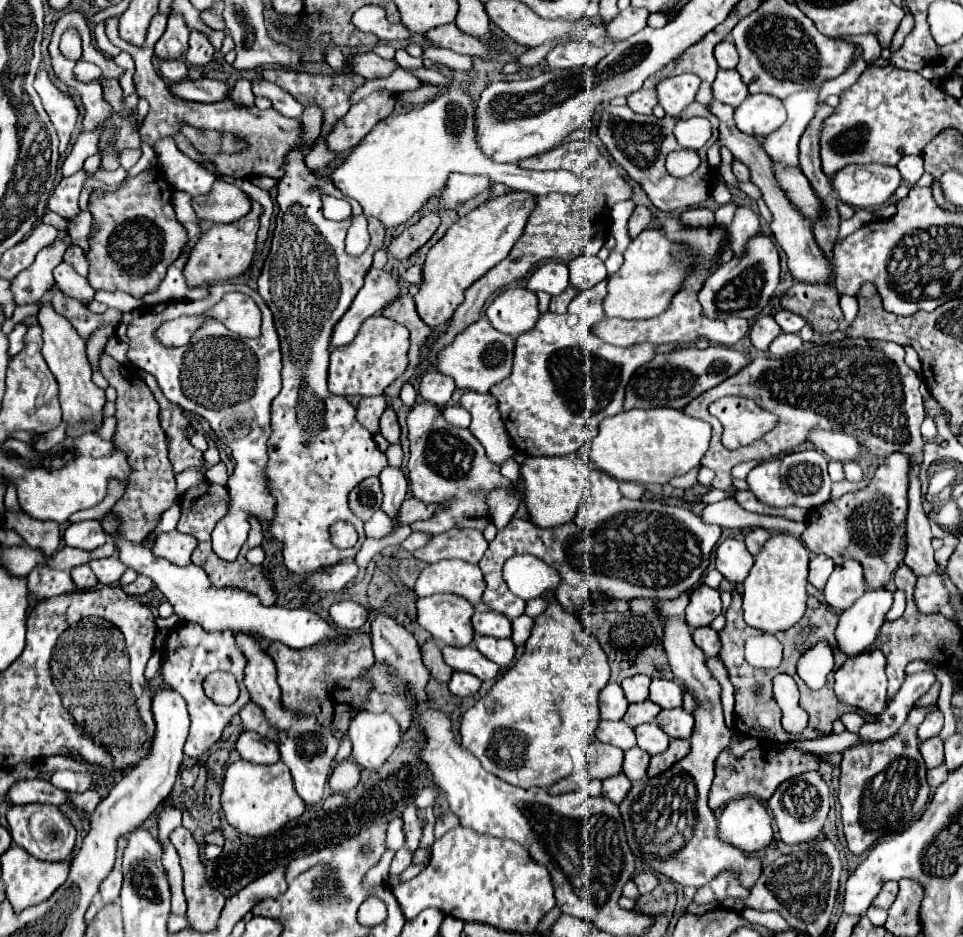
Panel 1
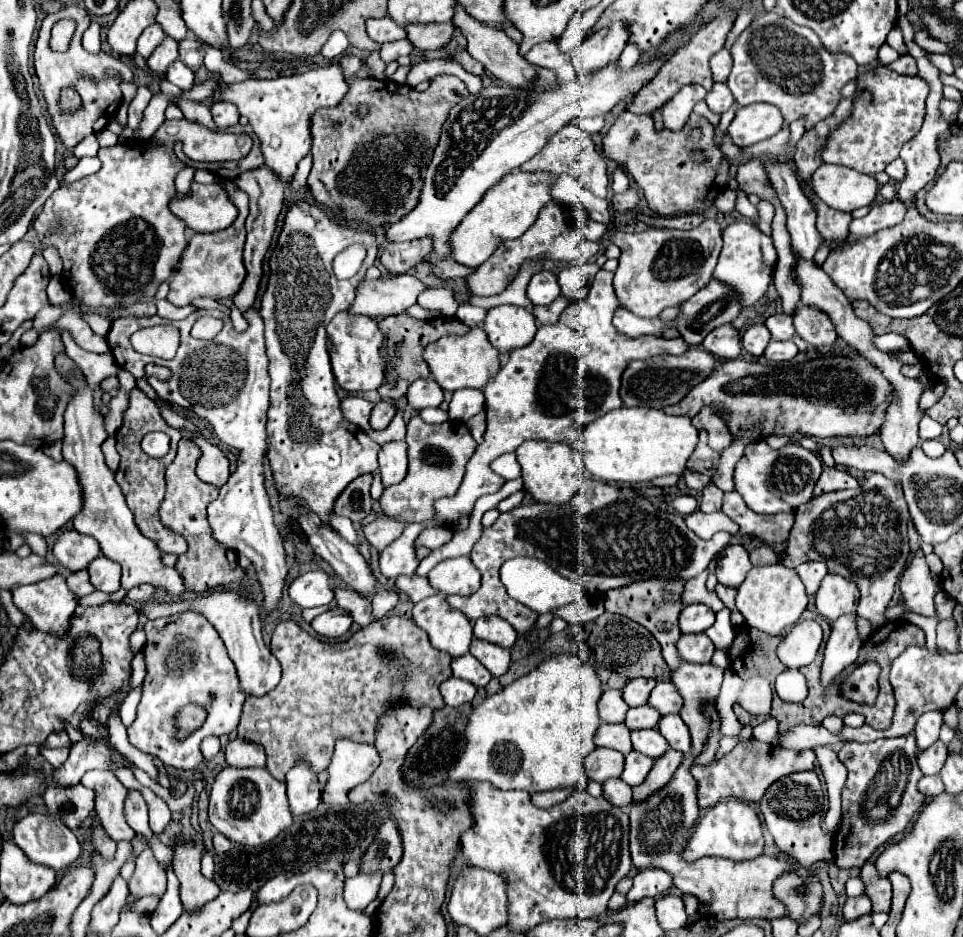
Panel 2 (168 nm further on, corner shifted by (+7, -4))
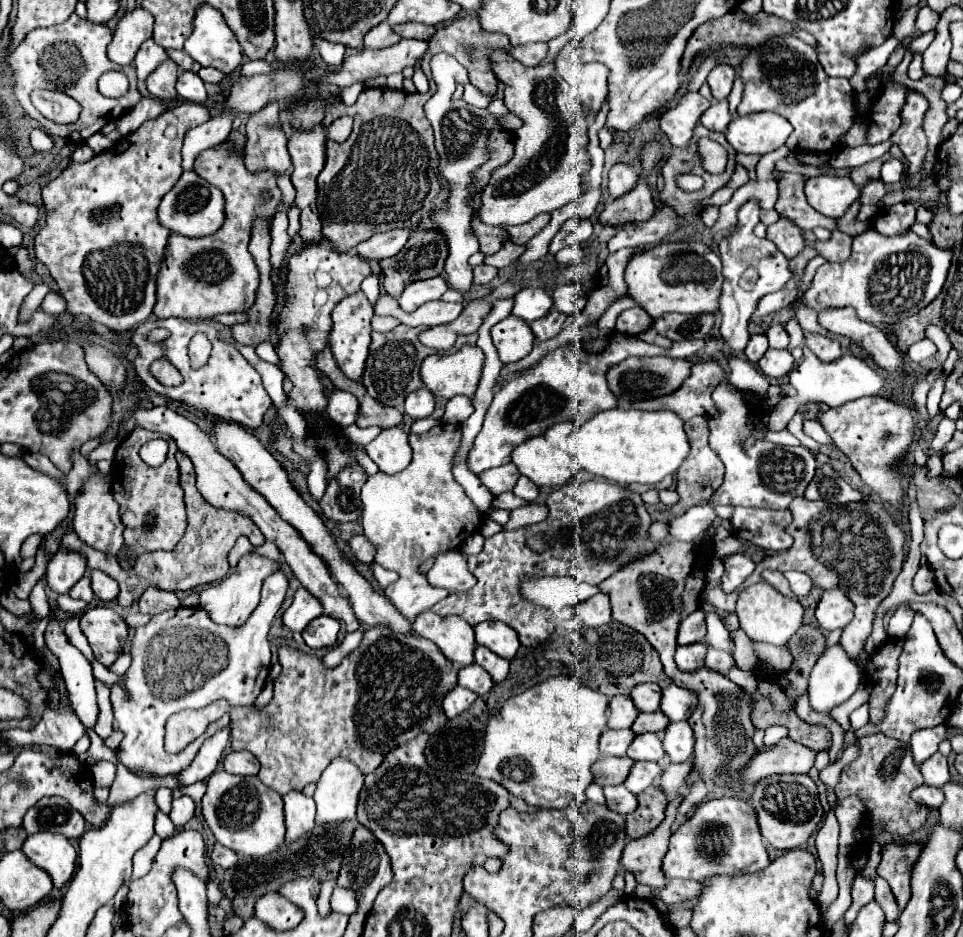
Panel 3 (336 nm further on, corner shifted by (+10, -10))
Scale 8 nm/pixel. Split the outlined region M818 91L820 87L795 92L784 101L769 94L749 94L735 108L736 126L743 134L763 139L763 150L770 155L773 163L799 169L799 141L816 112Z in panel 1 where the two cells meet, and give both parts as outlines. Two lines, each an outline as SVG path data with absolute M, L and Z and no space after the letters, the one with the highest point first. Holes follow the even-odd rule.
M820 87L795 92L783 101L786 122L763 138L763 150L773 163L799 169L799 141L816 112L818 91Z
M749 94L735 108L735 121L743 134L763 139L786 122L787 113L783 100L769 94Z

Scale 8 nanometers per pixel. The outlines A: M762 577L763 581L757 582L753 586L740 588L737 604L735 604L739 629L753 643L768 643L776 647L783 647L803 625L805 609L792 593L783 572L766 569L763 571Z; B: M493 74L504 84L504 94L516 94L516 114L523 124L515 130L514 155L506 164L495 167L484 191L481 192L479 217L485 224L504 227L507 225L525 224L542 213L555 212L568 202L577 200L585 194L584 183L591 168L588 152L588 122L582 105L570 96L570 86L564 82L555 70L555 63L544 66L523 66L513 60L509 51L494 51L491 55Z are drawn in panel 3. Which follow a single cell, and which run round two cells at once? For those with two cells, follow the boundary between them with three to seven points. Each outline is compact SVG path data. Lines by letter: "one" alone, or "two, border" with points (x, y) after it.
A: two, border (763, 581), (767, 581), (783, 595), (797, 600)
B: one

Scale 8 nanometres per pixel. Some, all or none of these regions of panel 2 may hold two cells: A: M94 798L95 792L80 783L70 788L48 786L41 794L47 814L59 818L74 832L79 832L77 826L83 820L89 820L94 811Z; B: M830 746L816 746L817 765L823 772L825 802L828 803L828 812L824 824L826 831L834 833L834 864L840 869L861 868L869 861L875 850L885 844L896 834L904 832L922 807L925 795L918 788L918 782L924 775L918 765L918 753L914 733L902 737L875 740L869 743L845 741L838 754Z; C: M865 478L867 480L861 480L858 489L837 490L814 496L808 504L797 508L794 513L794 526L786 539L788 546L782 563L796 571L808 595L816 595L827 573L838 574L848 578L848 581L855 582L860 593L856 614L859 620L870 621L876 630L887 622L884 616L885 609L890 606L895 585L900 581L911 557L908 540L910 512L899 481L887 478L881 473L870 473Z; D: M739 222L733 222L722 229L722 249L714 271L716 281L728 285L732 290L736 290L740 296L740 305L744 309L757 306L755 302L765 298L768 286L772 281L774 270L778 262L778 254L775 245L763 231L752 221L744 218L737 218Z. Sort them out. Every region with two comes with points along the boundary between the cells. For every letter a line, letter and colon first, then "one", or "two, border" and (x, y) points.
A: one
B: two, border (838, 754), (838, 760), (844, 766), (847, 775), (841, 790), (841, 810), (835, 833)
C: two, border (793, 568), (804, 561), (818, 560), (826, 566), (828, 572)
D: one

